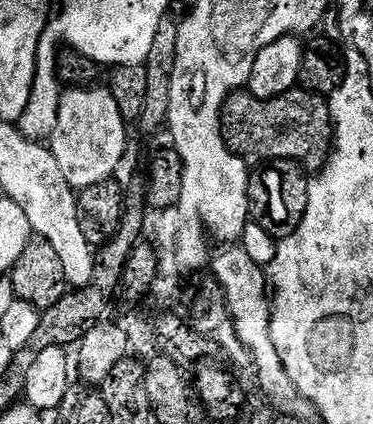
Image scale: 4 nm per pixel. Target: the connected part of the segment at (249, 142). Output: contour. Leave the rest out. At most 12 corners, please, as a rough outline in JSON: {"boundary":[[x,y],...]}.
{"boundary":[[295,88],[235,92],[222,135],[248,164],[318,172],[334,148],[329,101]]}

